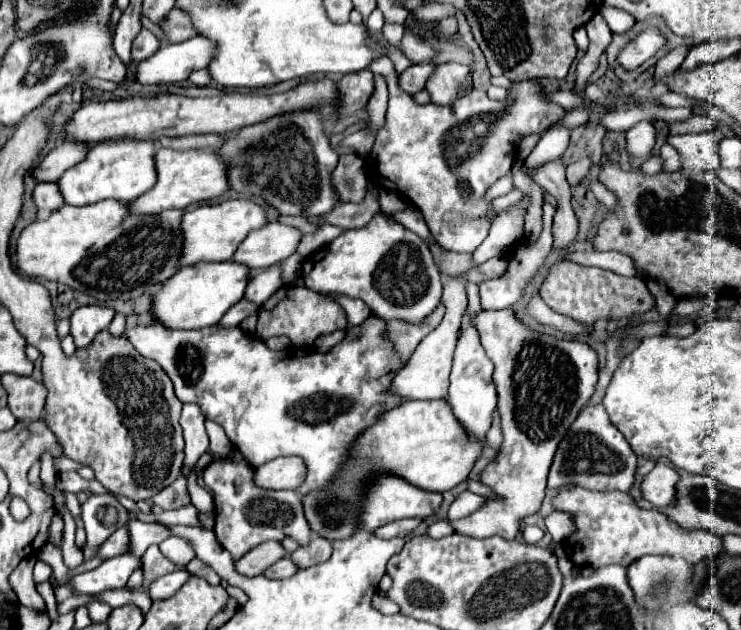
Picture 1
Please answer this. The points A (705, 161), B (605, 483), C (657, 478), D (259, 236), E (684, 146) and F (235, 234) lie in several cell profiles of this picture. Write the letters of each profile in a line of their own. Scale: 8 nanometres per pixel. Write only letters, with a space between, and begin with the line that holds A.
A E
B
C
D
F

